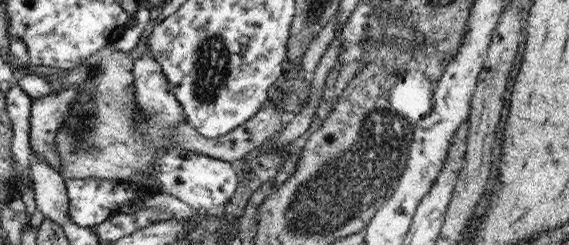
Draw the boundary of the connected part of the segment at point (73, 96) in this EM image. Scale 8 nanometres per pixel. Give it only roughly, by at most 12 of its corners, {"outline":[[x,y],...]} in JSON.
{"outline":[[79,87],[33,100],[30,150],[60,173],[57,132],[81,98]]}

